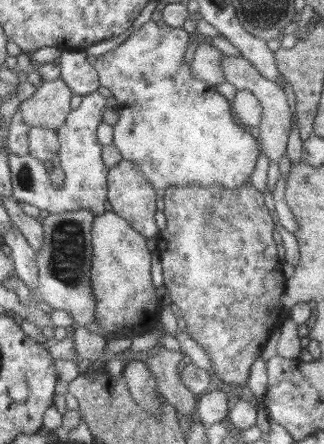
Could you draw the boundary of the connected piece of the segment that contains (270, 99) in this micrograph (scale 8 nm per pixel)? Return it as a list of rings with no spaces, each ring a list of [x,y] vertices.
[[[224,56],[221,59],[221,70],[226,82],[231,83],[238,90],[246,90],[253,93],[263,107],[262,119],[259,125],[259,135],[261,140],[260,151],[271,161],[277,164],[286,154],[289,133],[294,116],[294,108],[290,95],[282,89],[278,83],[264,77],[245,57]]]

